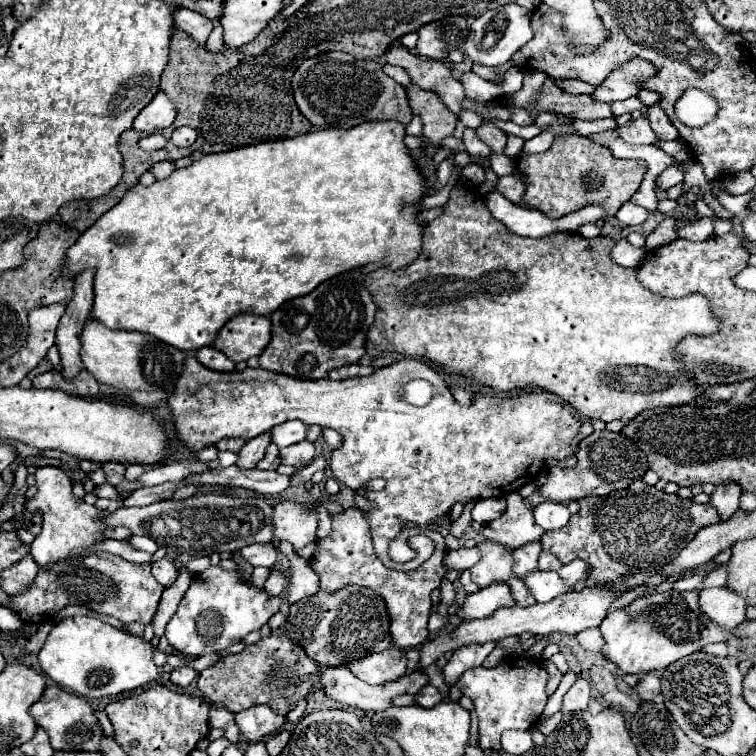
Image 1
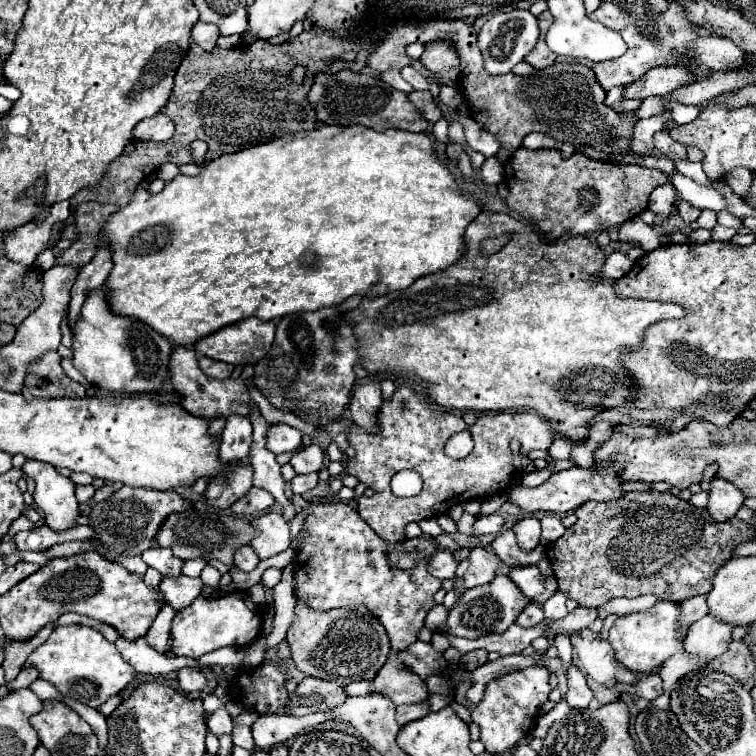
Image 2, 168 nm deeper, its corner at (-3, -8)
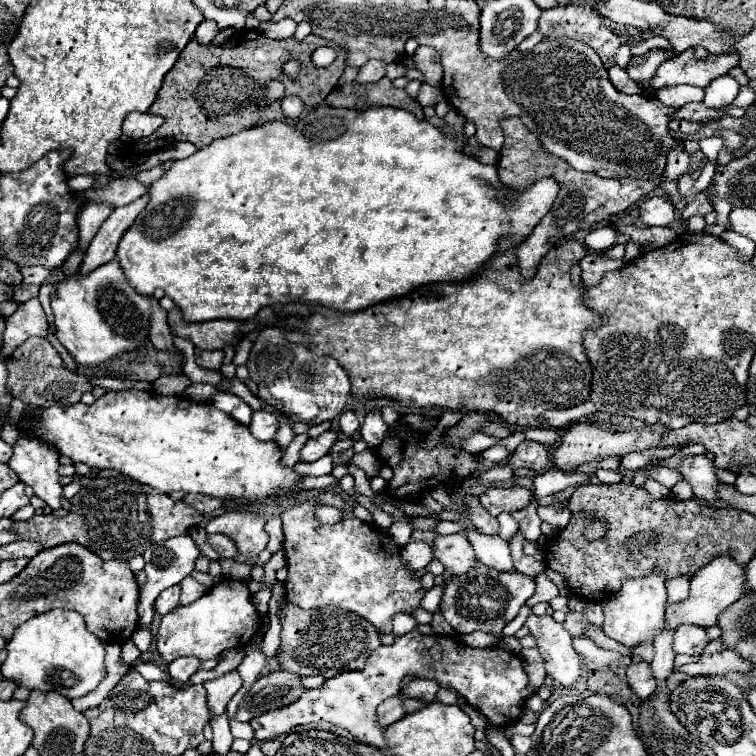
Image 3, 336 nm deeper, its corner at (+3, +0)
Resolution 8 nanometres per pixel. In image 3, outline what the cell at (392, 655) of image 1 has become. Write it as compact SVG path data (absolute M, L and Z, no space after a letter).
M416 678L402 690L402 696L418 698L418 700L424 700L424 704L432 704L436 700L438 690L440 690L440 684L436 680L418 680Z

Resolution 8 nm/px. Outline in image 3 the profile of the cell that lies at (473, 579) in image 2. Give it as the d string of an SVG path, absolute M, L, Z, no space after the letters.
M450 534L450 536L436 536L432 542L434 560L442 562L448 574L464 574L474 564L474 552L470 542L464 534Z

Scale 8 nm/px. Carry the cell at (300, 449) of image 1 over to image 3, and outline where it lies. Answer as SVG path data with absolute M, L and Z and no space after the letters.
M332 430L320 434L318 440L316 438L308 438L308 442L304 444L304 448L300 452L300 460L302 462L314 462L314 460L326 456L336 440L338 440L338 434L332 432Z

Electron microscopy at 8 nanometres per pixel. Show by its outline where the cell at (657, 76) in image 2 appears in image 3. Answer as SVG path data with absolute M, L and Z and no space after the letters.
M686 50L680 56L666 60L658 66L656 76L650 80L652 88L668 88L676 84L692 84L706 88L718 76L726 76L732 68L738 66L738 52L708 56L706 60L696 60L694 50Z

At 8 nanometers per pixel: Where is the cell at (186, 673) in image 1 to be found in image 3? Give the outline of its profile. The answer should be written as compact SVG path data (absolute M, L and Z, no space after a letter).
M184 656L168 664L168 674L176 682L188 682L188 678L202 666L202 660L196 656Z

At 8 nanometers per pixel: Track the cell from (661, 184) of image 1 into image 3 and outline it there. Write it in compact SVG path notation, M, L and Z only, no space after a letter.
M648 198L640 202L640 222L644 226L666 226L674 220L674 206L666 198Z

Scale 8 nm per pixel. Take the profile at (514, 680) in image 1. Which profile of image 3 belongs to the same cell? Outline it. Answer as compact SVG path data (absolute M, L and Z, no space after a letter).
M418 630L396 636L392 646L376 648L362 670L344 672L328 678L320 688L304 690L304 694L294 702L278 710L270 710L250 724L256 730L256 740L274 740L280 734L286 734L294 726L330 722L348 730L356 740L376 746L380 750L386 748L384 730L376 724L376 708L386 698L400 694L400 682L404 676L433 679L442 686L456 690L466 698L468 704L478 708L492 726L514 724L522 712L524 690L528 686L528 676L524 672L524 664L520 656L494 646L494 648L470 648L462 642L456 642L448 636L430 634L424 636Z

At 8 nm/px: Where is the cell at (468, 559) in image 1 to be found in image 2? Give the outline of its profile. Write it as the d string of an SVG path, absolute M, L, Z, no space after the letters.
M440 550L430 558L430 572L432 576L440 578L440 580L452 580L456 576L456 568L458 562L454 560L454 556L448 550Z

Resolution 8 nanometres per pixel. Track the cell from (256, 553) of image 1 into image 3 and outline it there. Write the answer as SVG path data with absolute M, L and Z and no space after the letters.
M206 534L206 542L222 556L222 558L234 558L238 550L234 548L234 542L228 536L222 534Z

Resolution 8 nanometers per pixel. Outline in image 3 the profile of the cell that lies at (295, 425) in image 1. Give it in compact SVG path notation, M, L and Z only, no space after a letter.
M254 412L252 414L252 420L250 420L250 432L254 434L254 438L262 440L262 442L270 442L274 440L274 434L276 434L276 428L278 428L278 420L274 414L270 412Z

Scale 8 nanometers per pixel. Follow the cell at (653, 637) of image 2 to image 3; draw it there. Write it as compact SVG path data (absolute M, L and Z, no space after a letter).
M654 568L646 576L630 578L622 584L618 592L614 592L604 604L604 624L602 630L606 636L614 638L616 642L624 646L636 646L642 642L652 642L656 634L660 634L664 626L664 604L666 604L666 576L658 568Z

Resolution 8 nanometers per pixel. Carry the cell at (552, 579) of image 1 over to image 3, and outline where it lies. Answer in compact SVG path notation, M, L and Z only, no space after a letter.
M466 528L464 536L468 538L468 542L474 548L476 558L496 570L514 570L512 560L510 560L510 546L498 536L498 534L482 534L478 528Z

